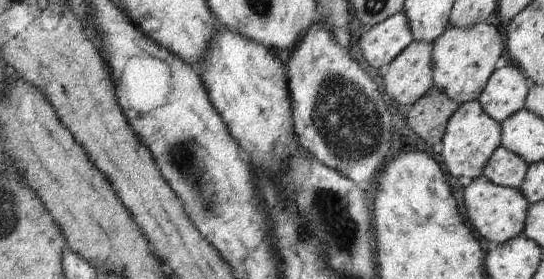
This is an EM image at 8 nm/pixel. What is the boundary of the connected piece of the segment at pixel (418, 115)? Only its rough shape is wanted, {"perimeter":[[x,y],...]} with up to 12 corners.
{"perimeter":[[434,85],[406,118],[429,145],[441,143],[460,106]]}

